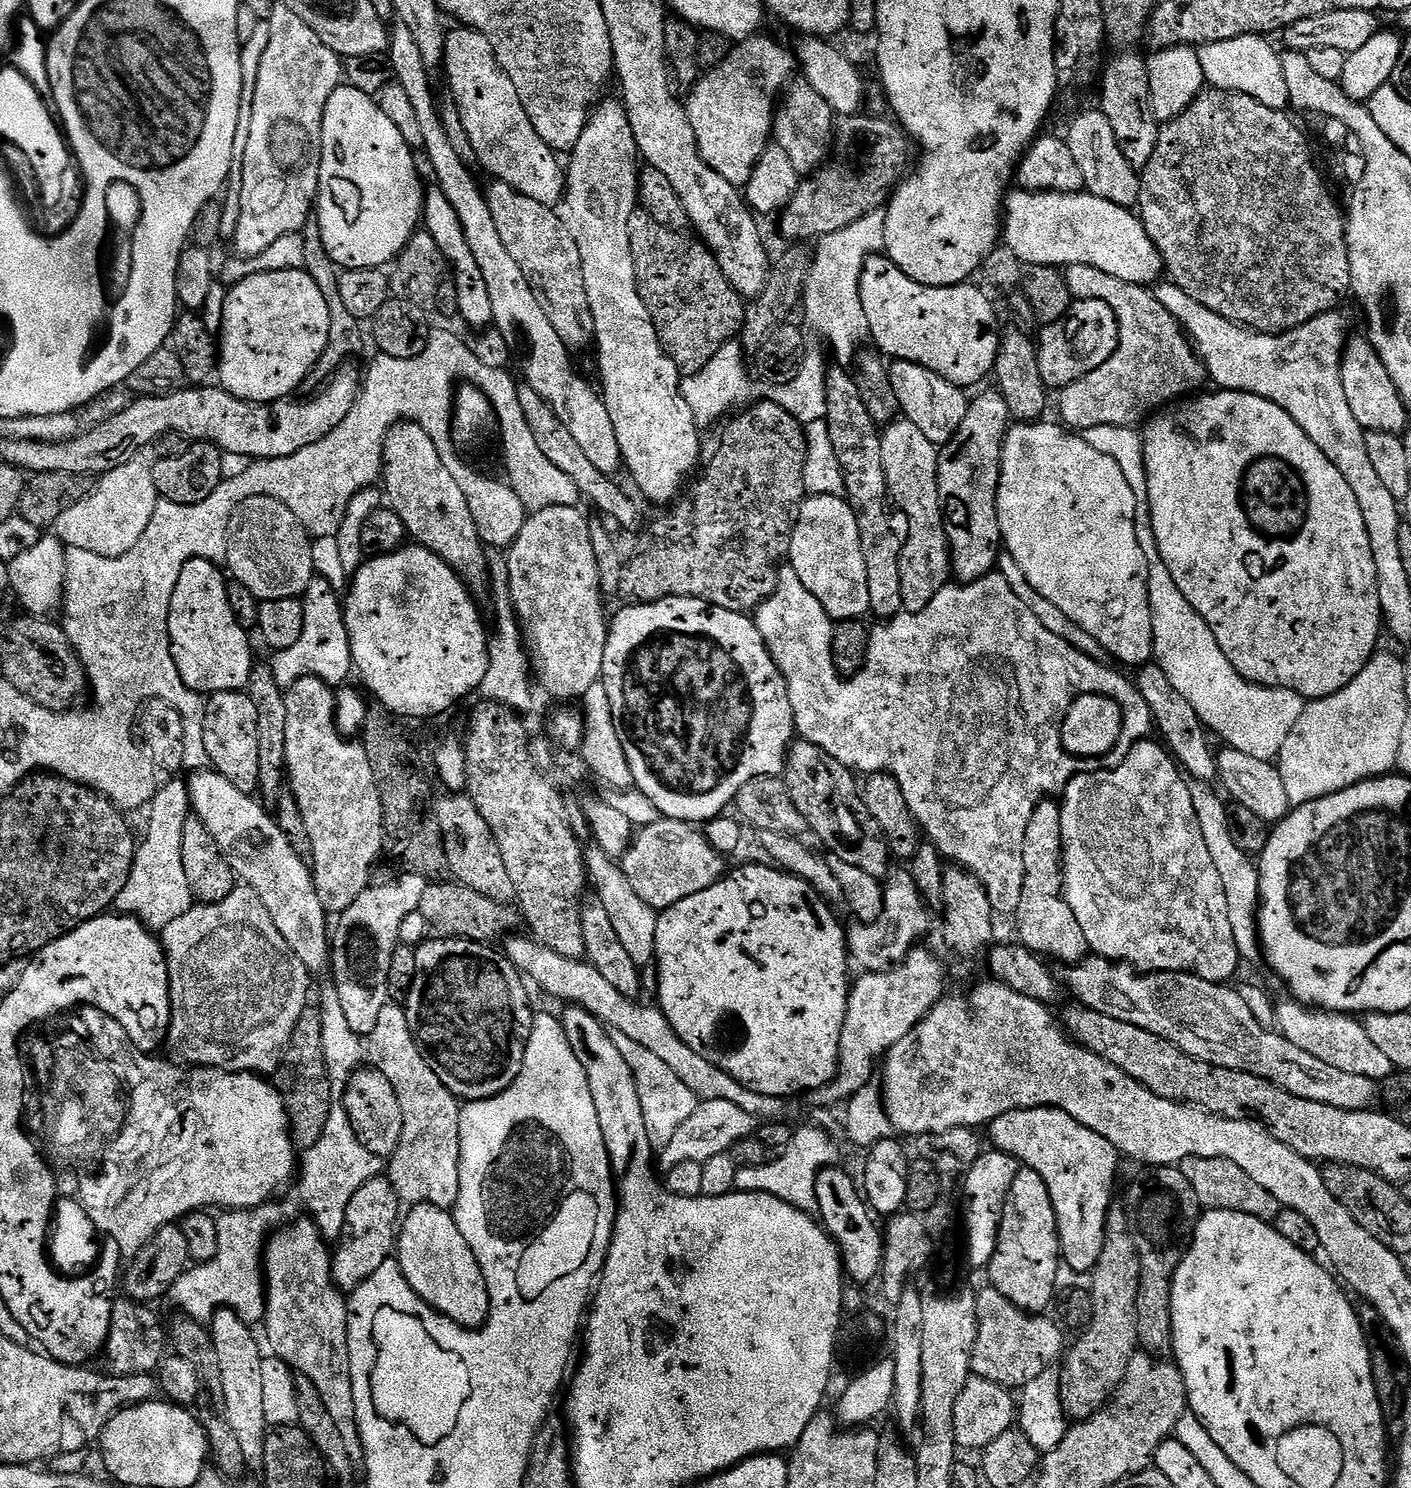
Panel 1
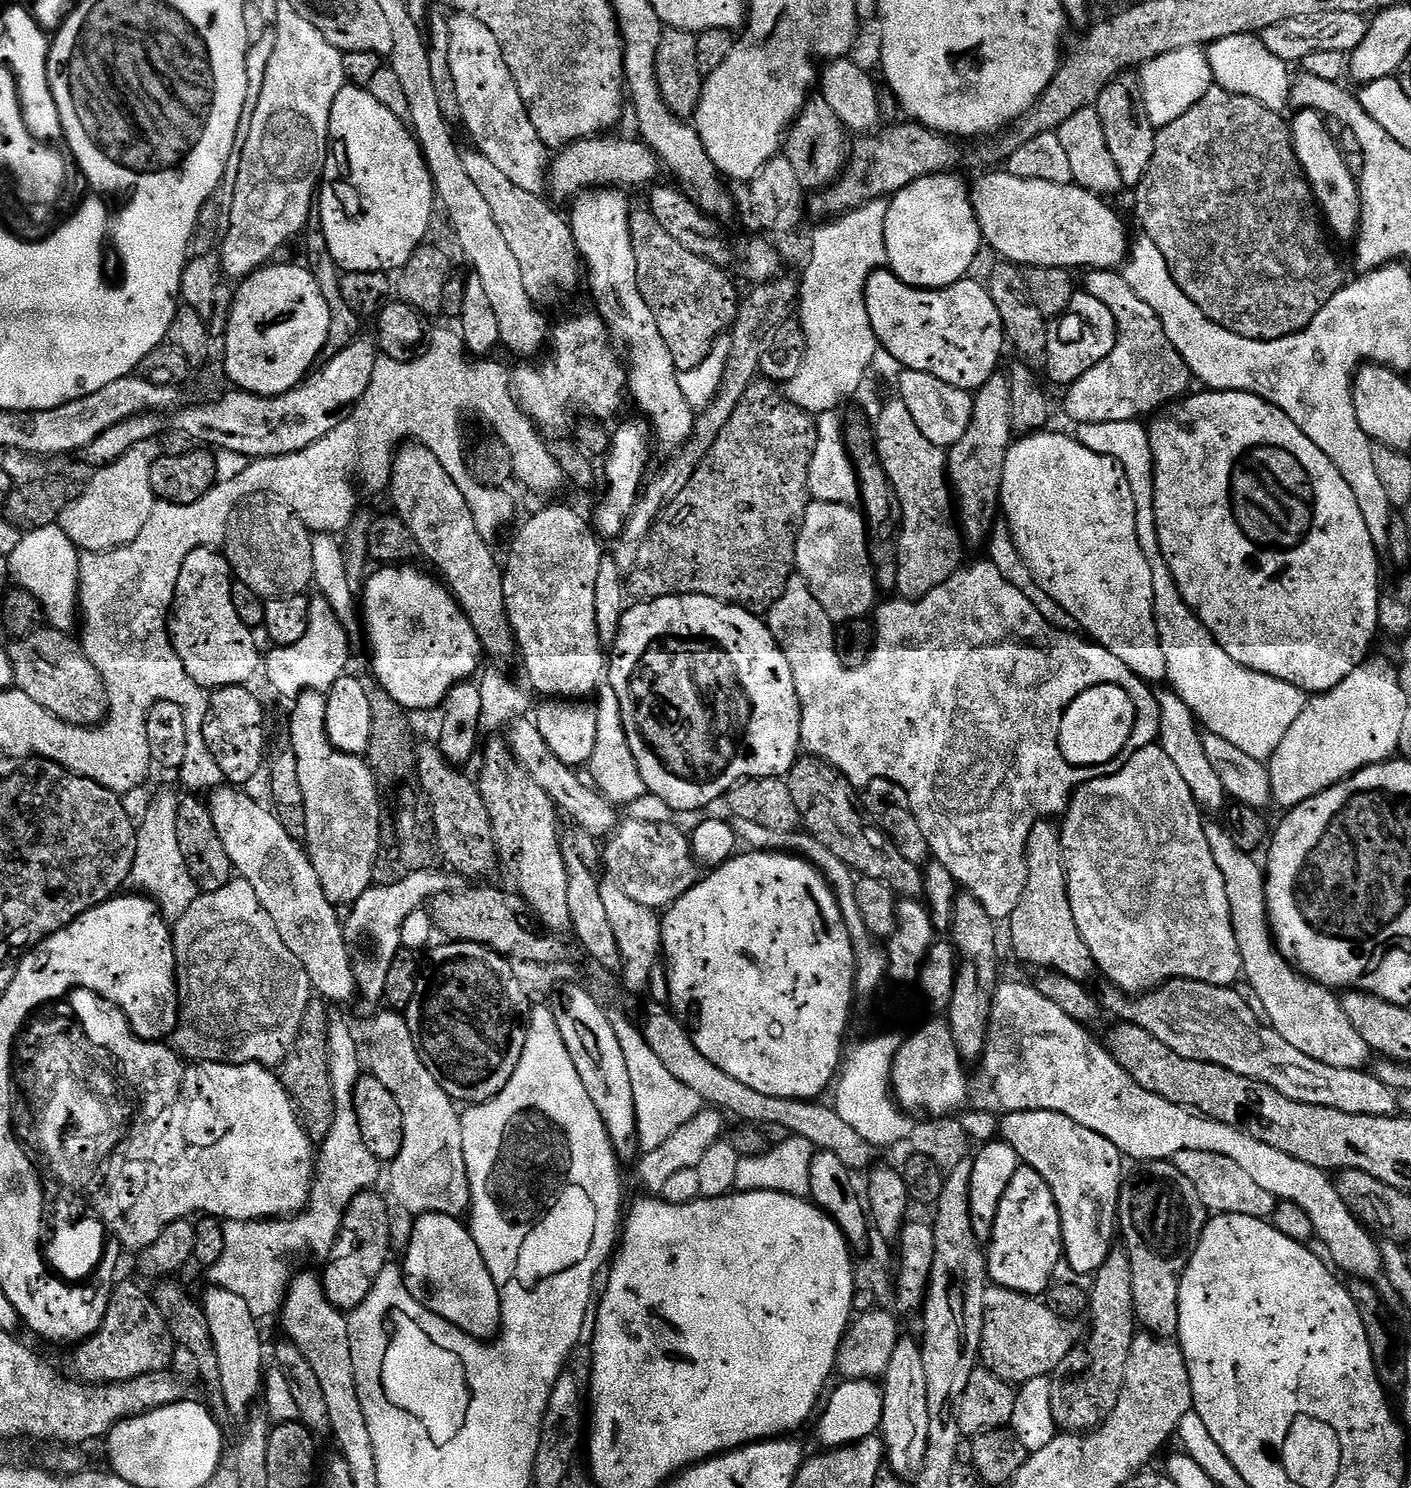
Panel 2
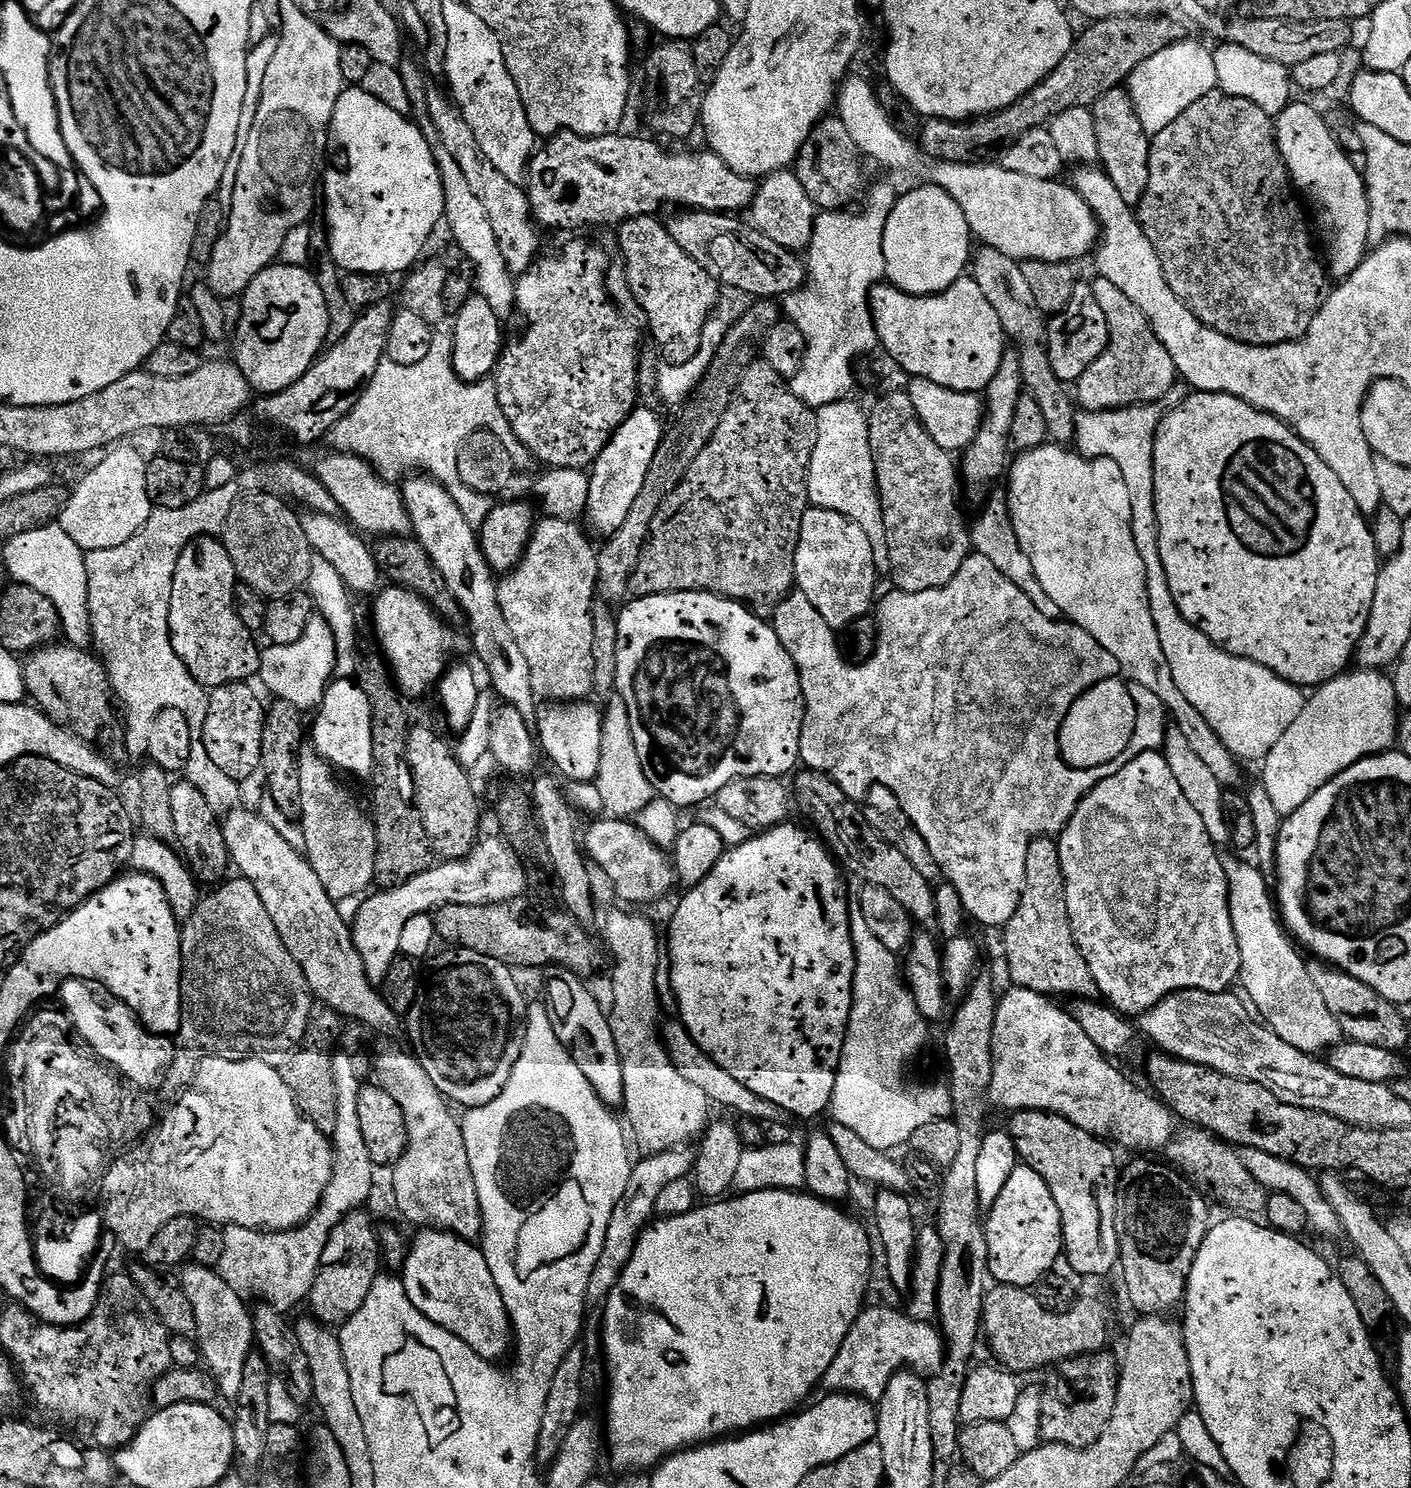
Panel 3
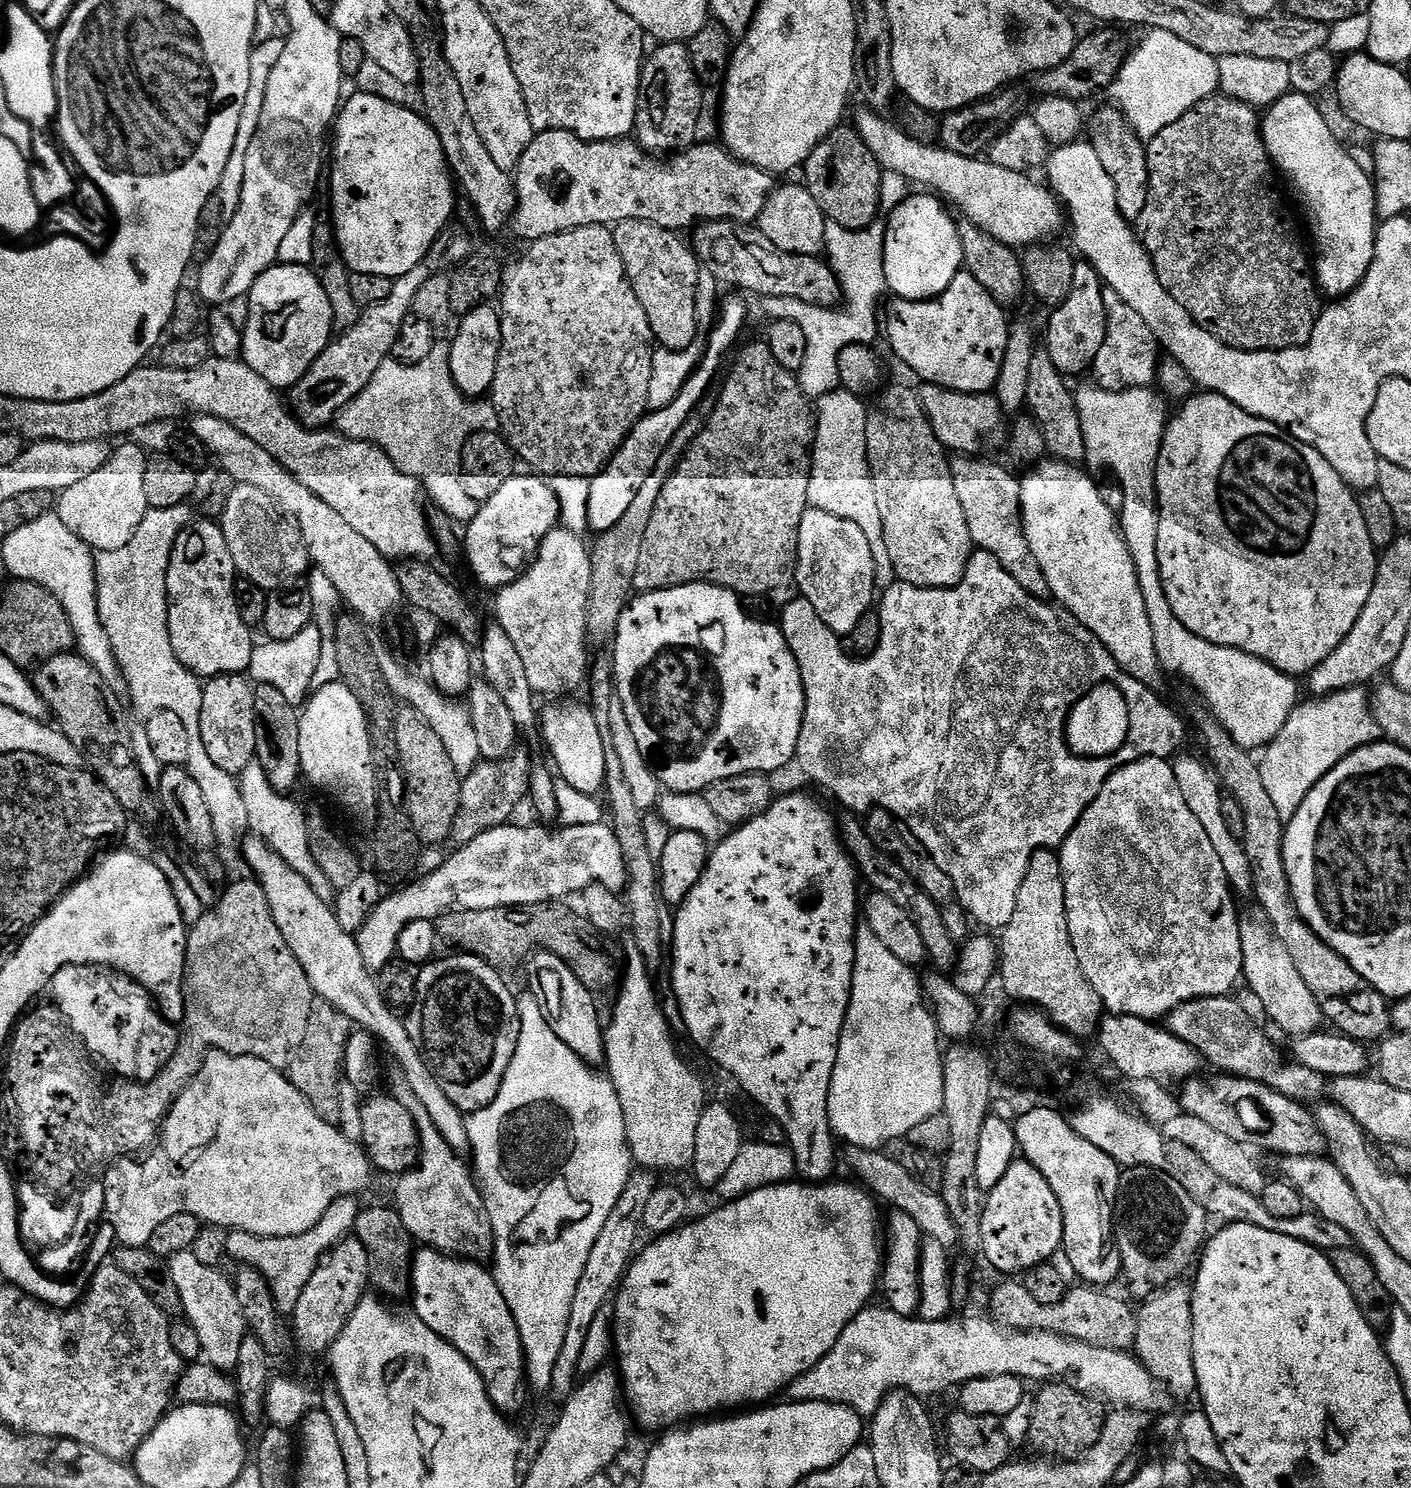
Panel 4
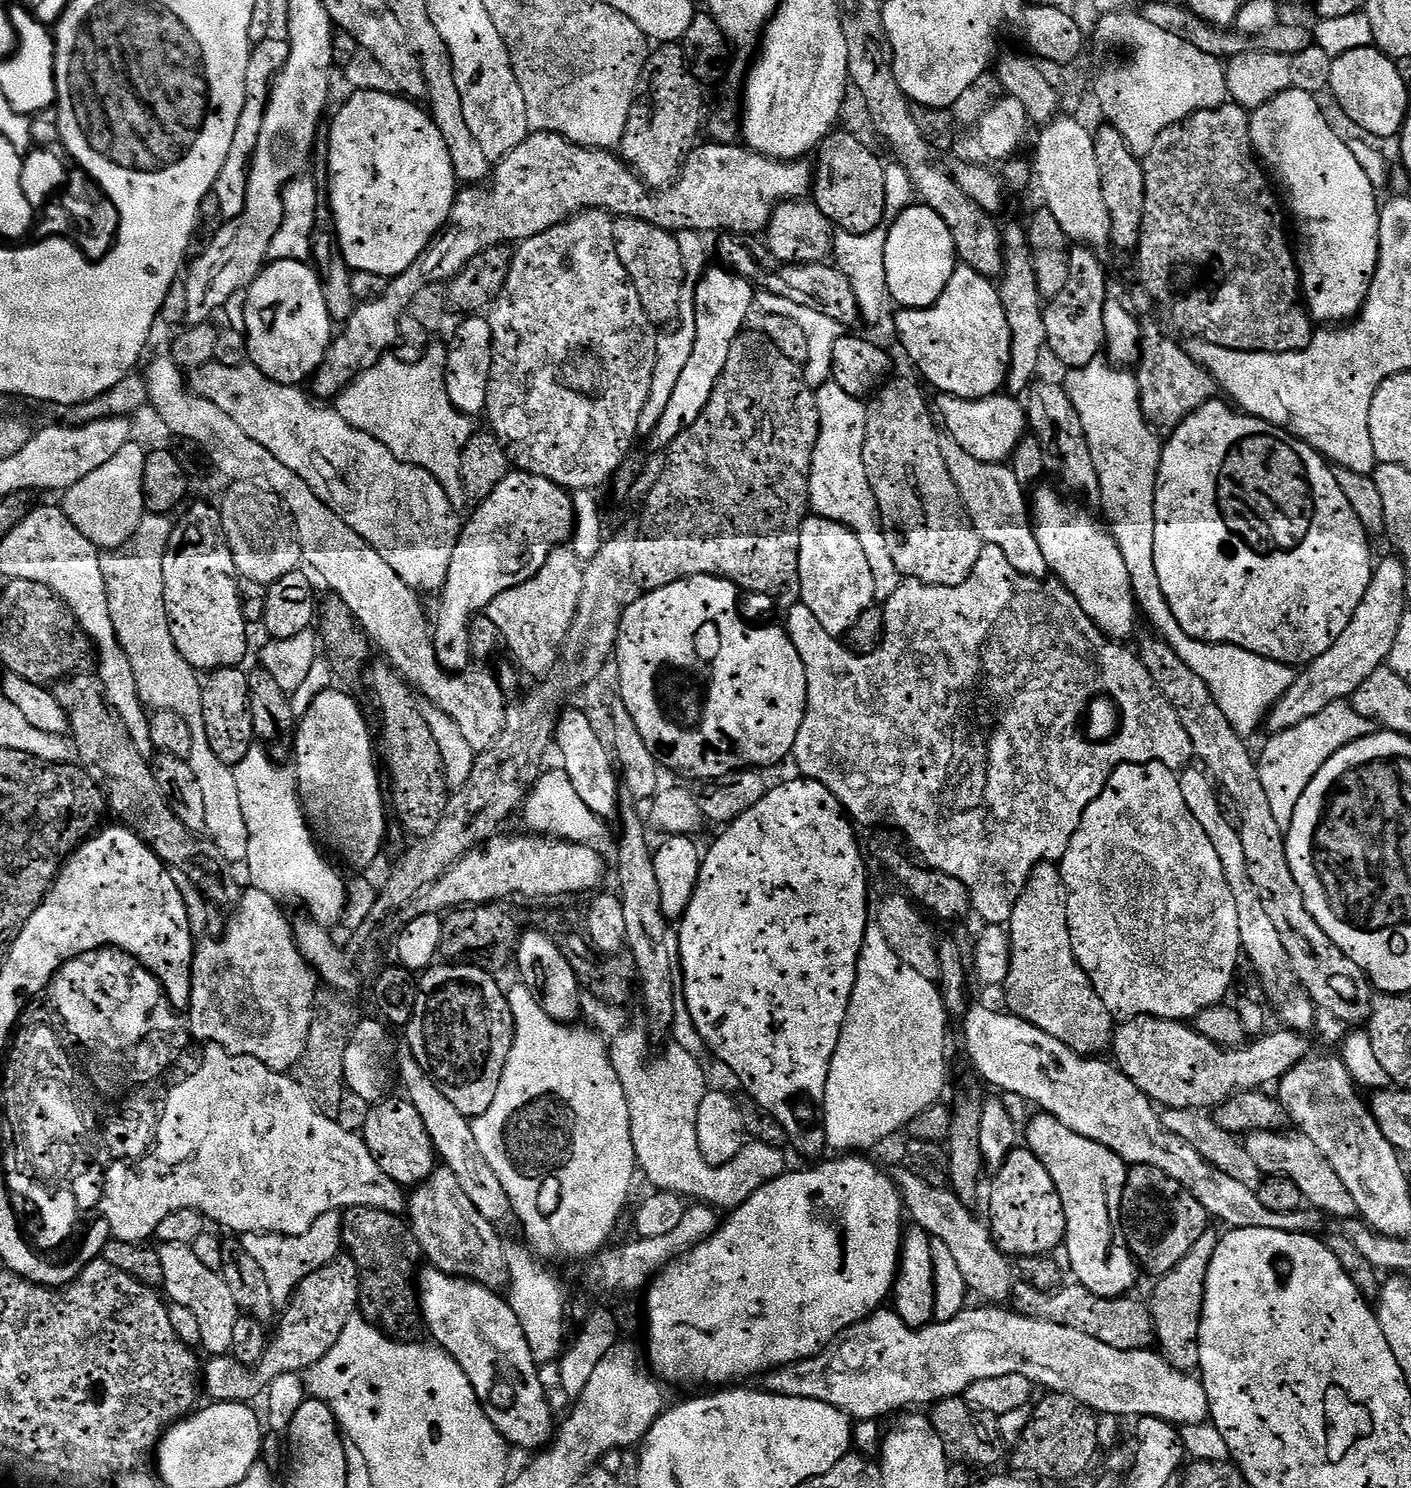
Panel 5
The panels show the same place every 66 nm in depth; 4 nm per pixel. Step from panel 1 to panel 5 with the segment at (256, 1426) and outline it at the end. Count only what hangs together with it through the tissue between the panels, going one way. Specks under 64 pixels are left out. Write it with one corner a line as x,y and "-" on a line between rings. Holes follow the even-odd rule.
160,1244
158,1251
162,1258
164,1275
163,1295
171,1303
186,1306
186,1310
195,1315
202,1329
200,1348
208,1351
209,1357
229,1355
234,1346
234,1326
242,1313
235,1305
233,1295
230,1294
221,1273
202,1266
192,1247
187,1244

